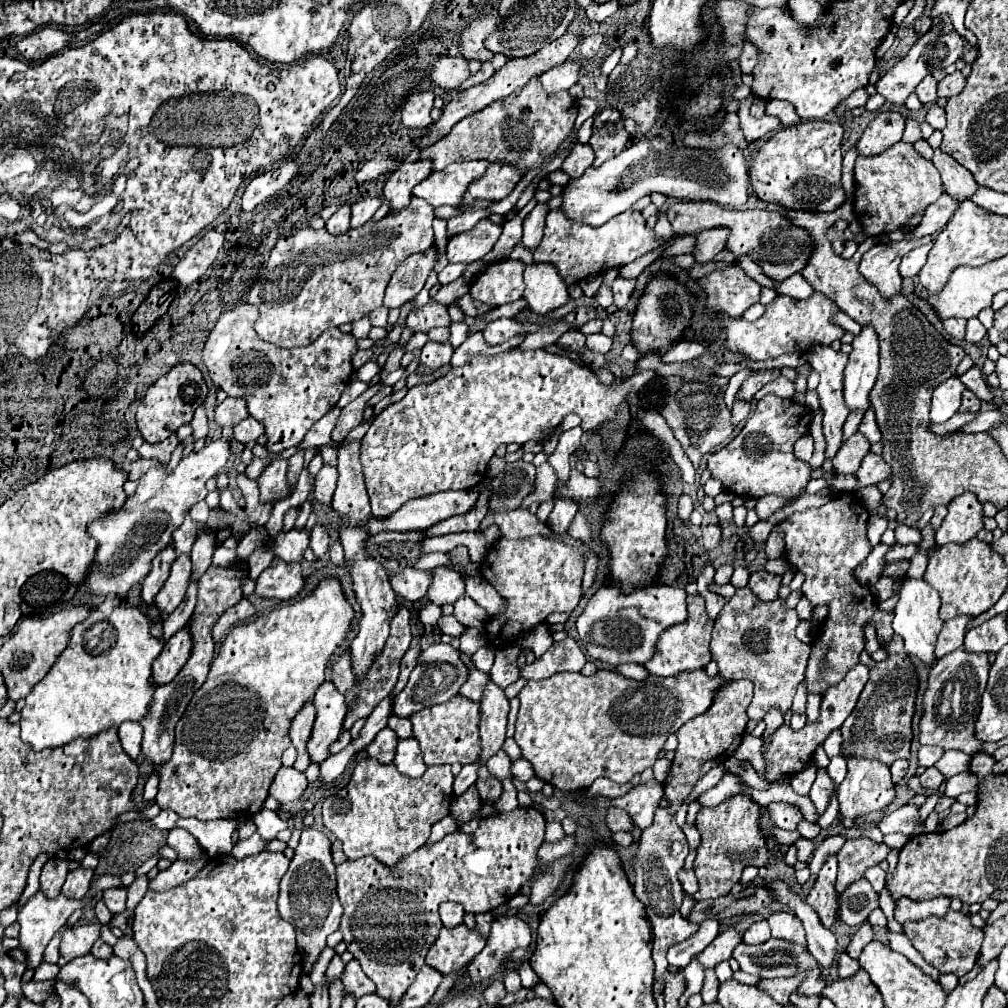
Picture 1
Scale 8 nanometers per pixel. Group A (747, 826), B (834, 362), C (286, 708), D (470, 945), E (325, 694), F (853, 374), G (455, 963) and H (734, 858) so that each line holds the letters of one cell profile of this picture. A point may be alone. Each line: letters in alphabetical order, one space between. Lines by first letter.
A H
B
C
D G
E
F

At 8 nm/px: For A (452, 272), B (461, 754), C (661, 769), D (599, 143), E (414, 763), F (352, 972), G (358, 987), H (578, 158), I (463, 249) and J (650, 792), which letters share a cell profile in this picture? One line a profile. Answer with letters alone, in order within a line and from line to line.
A
B
C
D
E
F G
H
I
J

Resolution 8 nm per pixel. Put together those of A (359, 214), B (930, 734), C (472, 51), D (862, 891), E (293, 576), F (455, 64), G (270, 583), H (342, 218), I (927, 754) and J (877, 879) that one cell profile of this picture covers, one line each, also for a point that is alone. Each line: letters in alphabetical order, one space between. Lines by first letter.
A
B
C
D
E G
F
H
I
J

